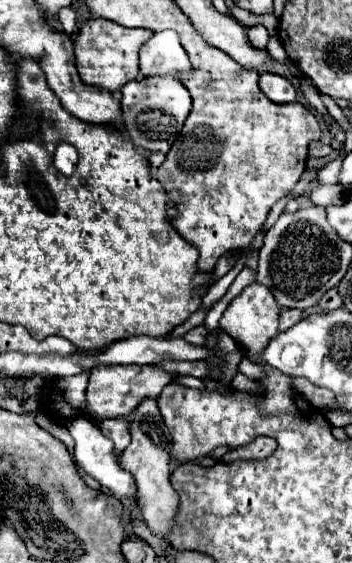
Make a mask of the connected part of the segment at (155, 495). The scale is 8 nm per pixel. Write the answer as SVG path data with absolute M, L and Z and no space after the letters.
M144 400L132 412L132 442L120 456L120 466L132 474L136 482L136 500L142 510L146 526L152 530L154 536L168 540L170 528L174 526L174 516L178 508L178 494L170 484L170 444L172 436L158 412L156 400Z

